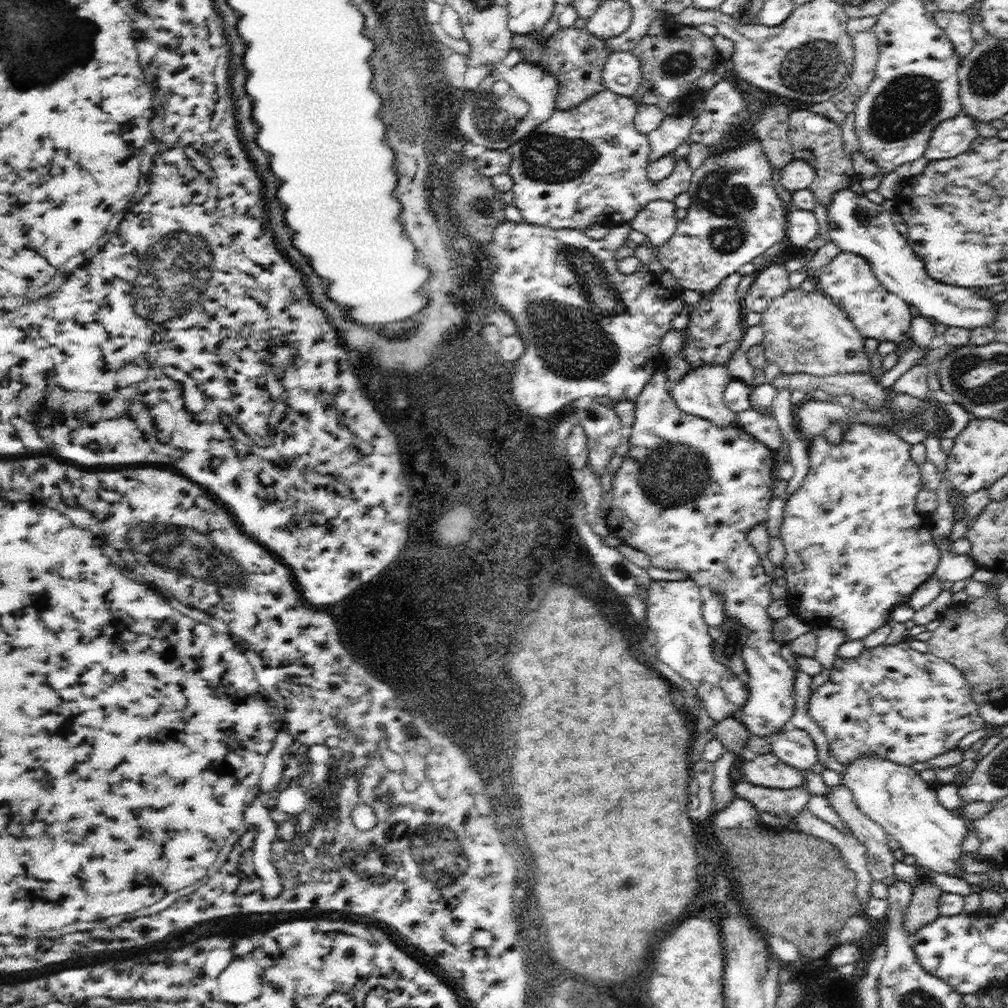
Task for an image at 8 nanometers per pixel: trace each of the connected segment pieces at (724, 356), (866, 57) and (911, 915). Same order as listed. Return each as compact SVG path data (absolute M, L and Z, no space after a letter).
M729 274L727 278L723 278L713 292L709 292L709 298L699 304L697 310L693 310L689 314L689 324L687 324L687 340L683 346L683 354L687 356L691 368L703 366L703 364L717 364L717 366L725 366L727 360L731 358L731 354L737 350L737 346L741 344L745 326L741 326L743 320L743 308L741 308L741 298L735 296L737 292L737 284L743 276L741 274Z
M873 28L865 32L857 32L855 36L851 36L851 40L853 40L853 68L849 80L845 80L847 84L845 88L841 88L839 94L829 98L829 102L833 102L835 108L845 114L853 112L859 98L867 92L879 60L879 52L877 52L879 42L873 34Z
M919 884L913 888L911 902L903 916L903 928L909 934L915 934L923 926L929 926L939 918L939 898L945 892L939 890L935 884Z

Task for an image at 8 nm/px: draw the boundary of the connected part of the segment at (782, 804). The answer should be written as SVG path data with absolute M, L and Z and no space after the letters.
M741 780L733 784L735 796L737 798L745 798L749 802L755 804L757 812L775 812L775 814L789 814L791 818L797 816L797 812L801 812L807 804L807 800L811 798L805 786L795 786L795 788L781 788L781 790L773 790L773 788L761 788L751 784L749 780Z

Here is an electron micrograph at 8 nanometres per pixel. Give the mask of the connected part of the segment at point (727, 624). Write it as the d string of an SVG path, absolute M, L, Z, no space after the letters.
M725 618L721 622L721 630L723 630L723 634L713 644L715 660L721 662L727 670L731 670L743 684L747 684L749 674L747 674L747 668L743 662L743 646L745 646L745 638L747 638L747 628L737 620Z

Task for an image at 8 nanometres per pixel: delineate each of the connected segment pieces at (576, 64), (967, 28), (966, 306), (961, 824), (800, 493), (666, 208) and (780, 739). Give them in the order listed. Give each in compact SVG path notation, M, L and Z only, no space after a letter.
M573 26L555 30L553 34L543 38L543 42L537 40L537 36L541 38L539 32L511 34L511 50L521 54L521 62L539 66L549 76L553 76L555 88L557 88L557 94L555 94L557 108L567 110L571 106L579 106L579 102L583 102L585 98L591 98L593 94L605 90L601 72L609 54L605 52L601 40L593 38L593 34L589 34L585 28L573 28Z
M933 12L931 14L935 26L947 34L947 40L951 42L955 54L959 58L965 58L969 50L973 48L973 38L971 38L971 20L965 14L955 14L955 12Z
M849 188L837 190L825 210L829 216L829 236L827 242L835 244L839 252L849 252L865 258L871 264L873 276L881 282L885 290L899 296L905 304L915 306L923 318L931 318L937 324L945 326L961 326L961 328L979 328L985 324L991 324L995 318L997 308L985 298L979 298L977 294L969 292L969 288L961 286L947 286L943 282L933 280L921 256L917 256L903 234L899 234L891 222L891 214L881 206L869 202L869 206L859 206L859 200L863 194L855 194Z
M869 752L849 760L849 764L843 764L843 768L843 774L839 774L841 784L849 788L857 810L883 826L885 832L899 842L905 856L915 856L919 870L927 866L935 872L951 876L959 868L957 858L963 856L961 844L967 836L965 820L941 806L937 800L937 790L929 788L919 778L919 772L911 770L911 766L903 766Z
M853 424L847 434L843 434L843 440L839 446L829 446L823 436L813 438L809 444L809 472L801 480L801 486L795 490L795 494L787 496L783 506L783 520L779 526L779 538L785 546L785 560L781 564L785 572L785 584L787 584L787 604L791 606L793 614L805 620L811 626L823 626L823 628L837 628L845 634L845 640L865 640L869 634L873 634L877 628L889 626L889 614L907 604L911 594L917 590L919 584L923 584L927 578L933 576L937 564L939 564L939 548L935 548L933 542L933 524L931 518L925 514L917 514L915 508L915 496L923 490L919 482L919 466L909 458L909 444L903 442L897 434L891 430L879 430L873 426L861 426Z
M653 200L643 210L637 212L633 222L629 222L631 230L645 234L659 248L673 236L677 228L679 220L675 218L675 210L677 210L675 202Z
M787 726L779 734L771 734L769 740L771 754L797 770L807 770L813 766L815 760L819 760L815 742L801 728Z

